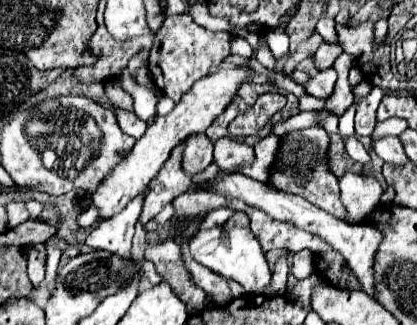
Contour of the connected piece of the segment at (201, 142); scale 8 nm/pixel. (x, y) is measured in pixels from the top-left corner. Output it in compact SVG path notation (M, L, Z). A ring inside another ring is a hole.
M205 133L187 137L183 159L181 159L181 169L185 173L195 175L207 169L209 163L213 163L213 143L209 141L209 137Z

